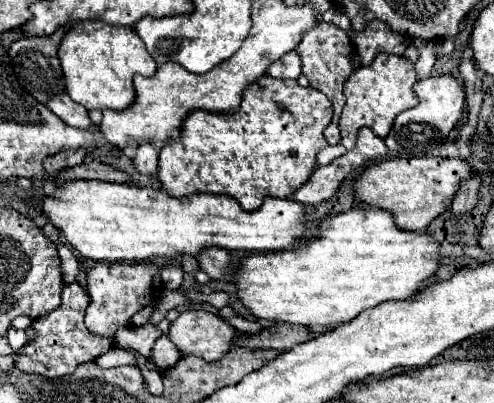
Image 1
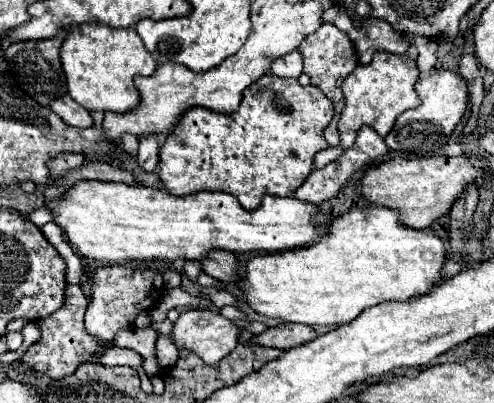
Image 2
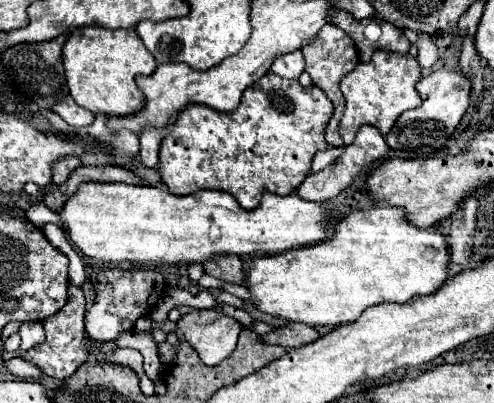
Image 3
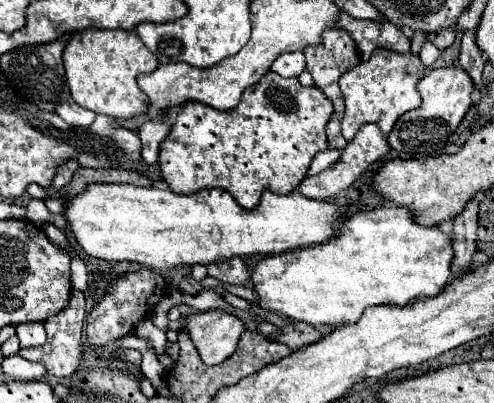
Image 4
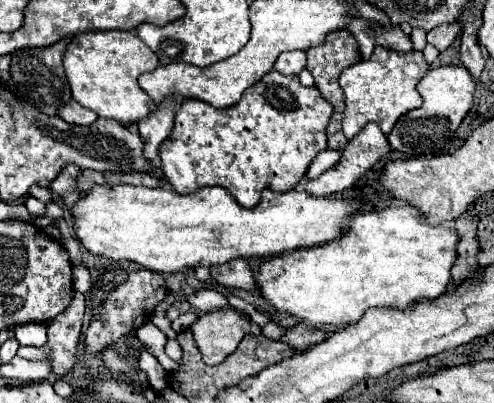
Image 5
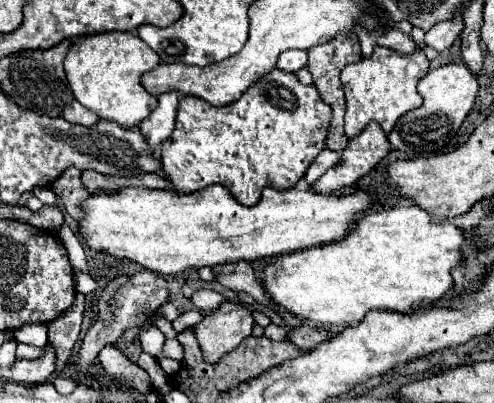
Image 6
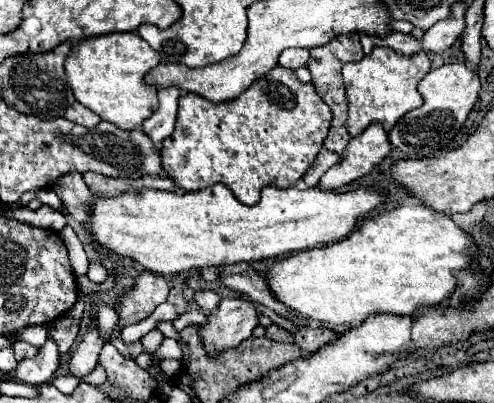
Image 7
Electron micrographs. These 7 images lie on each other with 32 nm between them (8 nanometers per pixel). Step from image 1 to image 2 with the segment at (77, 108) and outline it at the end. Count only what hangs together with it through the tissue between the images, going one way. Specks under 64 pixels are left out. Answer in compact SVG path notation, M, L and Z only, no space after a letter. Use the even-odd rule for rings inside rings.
M68 94L58 96L56 100L52 100L50 110L54 114L58 114L66 124L70 126L78 126L78 128L88 128L92 126L92 118L90 112L86 108L82 108L78 102L74 102Z

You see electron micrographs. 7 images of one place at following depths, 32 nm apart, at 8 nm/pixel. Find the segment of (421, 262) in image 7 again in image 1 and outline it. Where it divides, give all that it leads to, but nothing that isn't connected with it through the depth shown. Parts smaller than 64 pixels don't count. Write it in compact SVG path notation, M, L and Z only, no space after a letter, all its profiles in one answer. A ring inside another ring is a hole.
M352 208L348 212L322 218L318 236L298 248L278 250L268 254L250 254L234 272L232 282L238 290L238 300L256 318L288 322L298 326L336 326L354 320L362 310L388 300L404 300L418 290L422 282L438 270L440 244L426 232L406 232L396 228L390 212L380 208Z

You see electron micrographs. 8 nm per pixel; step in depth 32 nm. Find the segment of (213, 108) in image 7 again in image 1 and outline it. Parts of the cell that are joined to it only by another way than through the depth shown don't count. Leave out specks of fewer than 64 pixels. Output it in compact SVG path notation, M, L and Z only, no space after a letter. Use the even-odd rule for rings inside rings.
M264 74L252 86L244 88L242 104L236 114L212 114L204 110L192 112L182 124L184 128L180 132L180 138L162 146L158 160L158 178L164 190L174 198L210 192L236 198L244 210L258 210L266 196L292 196L310 178L318 166L316 154L328 146L322 132L330 120L332 104L322 92L312 86L302 88L296 80L276 80Z

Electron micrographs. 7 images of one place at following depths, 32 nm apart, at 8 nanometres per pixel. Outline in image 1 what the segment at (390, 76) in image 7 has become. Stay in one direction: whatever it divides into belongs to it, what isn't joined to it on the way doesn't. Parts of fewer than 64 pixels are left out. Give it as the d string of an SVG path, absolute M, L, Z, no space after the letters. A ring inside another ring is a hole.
M378 54L374 58L374 62L370 66L362 66L358 70L352 72L352 76L346 80L344 84L344 96L346 96L346 106L342 110L342 118L340 118L340 134L342 134L342 144L352 150L356 144L356 136L358 130L368 126L376 136L386 138L386 134L390 132L394 118L416 106L416 94L412 90L416 82L416 72L414 72L414 64L402 56L394 56L394 54Z

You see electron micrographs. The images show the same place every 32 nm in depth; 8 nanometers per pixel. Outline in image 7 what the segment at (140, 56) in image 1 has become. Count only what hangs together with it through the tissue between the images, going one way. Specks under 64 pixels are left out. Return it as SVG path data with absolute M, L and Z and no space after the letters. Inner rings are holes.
M122 32L78 40L64 66L68 84L80 104L122 130L134 130L140 128L142 122L158 108L156 92L144 82L144 74L158 66L158 62L160 56L146 40L136 32Z

